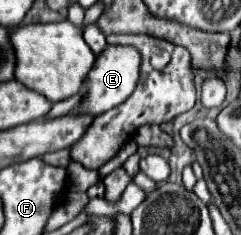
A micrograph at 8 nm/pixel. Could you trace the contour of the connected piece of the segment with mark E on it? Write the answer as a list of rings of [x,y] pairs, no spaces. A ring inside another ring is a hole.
[[[109,46],[103,54],[97,56],[95,60],[95,66],[91,68],[85,84],[89,86],[87,88],[87,94],[79,106],[79,114],[103,114],[119,104],[123,104],[131,92],[135,90],[135,84],[139,80],[139,62],[141,62],[141,54],[137,48],[131,48],[131,46]]]

